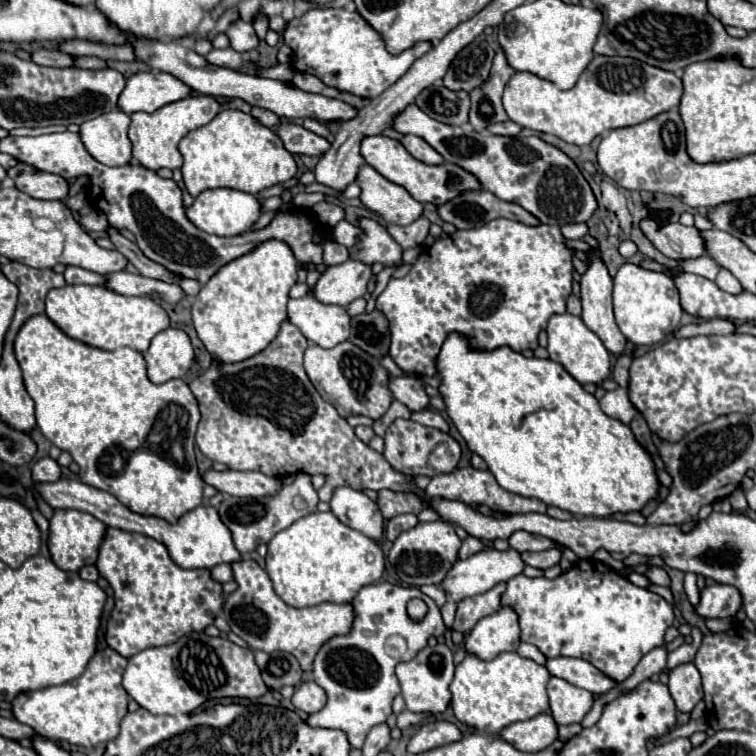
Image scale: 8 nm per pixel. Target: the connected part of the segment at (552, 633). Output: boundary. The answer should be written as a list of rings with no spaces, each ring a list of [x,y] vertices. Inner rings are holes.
[[[581,559],[571,571],[547,579],[547,577],[525,577],[517,575],[507,583],[501,605],[509,605],[519,615],[521,641],[535,645],[545,657],[579,657],[601,669],[615,683],[623,683],[637,667],[643,655],[655,647],[665,645],[663,637],[667,627],[673,623],[673,605],[663,597],[649,593],[643,587],[633,585],[629,579],[621,577],[617,571],[611,571],[607,565],[595,559]]]

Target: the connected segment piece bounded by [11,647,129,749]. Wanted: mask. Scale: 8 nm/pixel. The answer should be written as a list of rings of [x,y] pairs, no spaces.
[[[101,649],[89,661],[81,677],[41,691],[21,693],[13,699],[13,715],[17,721],[33,727],[41,737],[51,741],[63,741],[79,747],[95,747],[117,737],[119,721],[127,715],[129,695],[121,685],[127,659],[113,649]]]

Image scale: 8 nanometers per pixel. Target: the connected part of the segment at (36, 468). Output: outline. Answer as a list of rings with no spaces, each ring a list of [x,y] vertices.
[[[43,457],[33,465],[33,481],[37,483],[51,483],[61,479],[61,467],[57,465],[55,459]]]

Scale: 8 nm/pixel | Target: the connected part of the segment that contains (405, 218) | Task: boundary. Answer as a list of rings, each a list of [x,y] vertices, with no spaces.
[[[363,165],[355,179],[361,187],[361,201],[365,207],[381,215],[387,223],[409,225],[423,213],[423,205],[415,201],[403,187],[381,177],[371,165]]]

